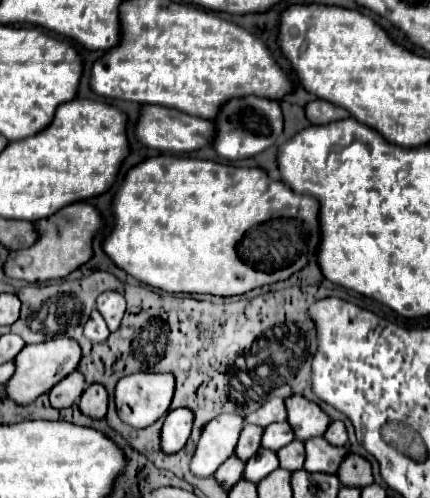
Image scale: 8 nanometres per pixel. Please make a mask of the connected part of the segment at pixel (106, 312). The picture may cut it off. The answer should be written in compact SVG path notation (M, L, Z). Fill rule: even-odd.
M102 292L96 300L96 308L104 316L110 332L114 332L126 312L126 300L120 292Z

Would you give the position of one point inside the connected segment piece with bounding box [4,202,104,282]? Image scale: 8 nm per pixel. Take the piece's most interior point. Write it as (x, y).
(65, 243)

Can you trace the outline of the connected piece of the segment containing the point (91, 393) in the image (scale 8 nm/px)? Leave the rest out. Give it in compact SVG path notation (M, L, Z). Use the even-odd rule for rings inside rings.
M90 384L80 402L80 410L90 418L104 418L108 412L108 392L102 384Z

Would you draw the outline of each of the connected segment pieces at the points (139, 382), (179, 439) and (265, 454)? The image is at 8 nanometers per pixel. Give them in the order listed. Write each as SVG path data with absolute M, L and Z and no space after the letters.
M134 372L124 376L116 386L116 410L126 424L134 428L146 428L168 412L172 396L174 396L174 376L170 376L168 372L166 374Z
M176 408L168 412L164 420L164 428L162 428L162 442L160 442L162 450L168 454L182 450L186 440L190 438L192 422L194 422L194 416L190 408Z
M260 448L256 456L252 456L248 462L246 462L246 468L244 468L244 478L250 480L250 482L260 482L262 478L266 478L272 470L276 470L280 464L278 464L278 456L276 452L268 450L268 448Z

